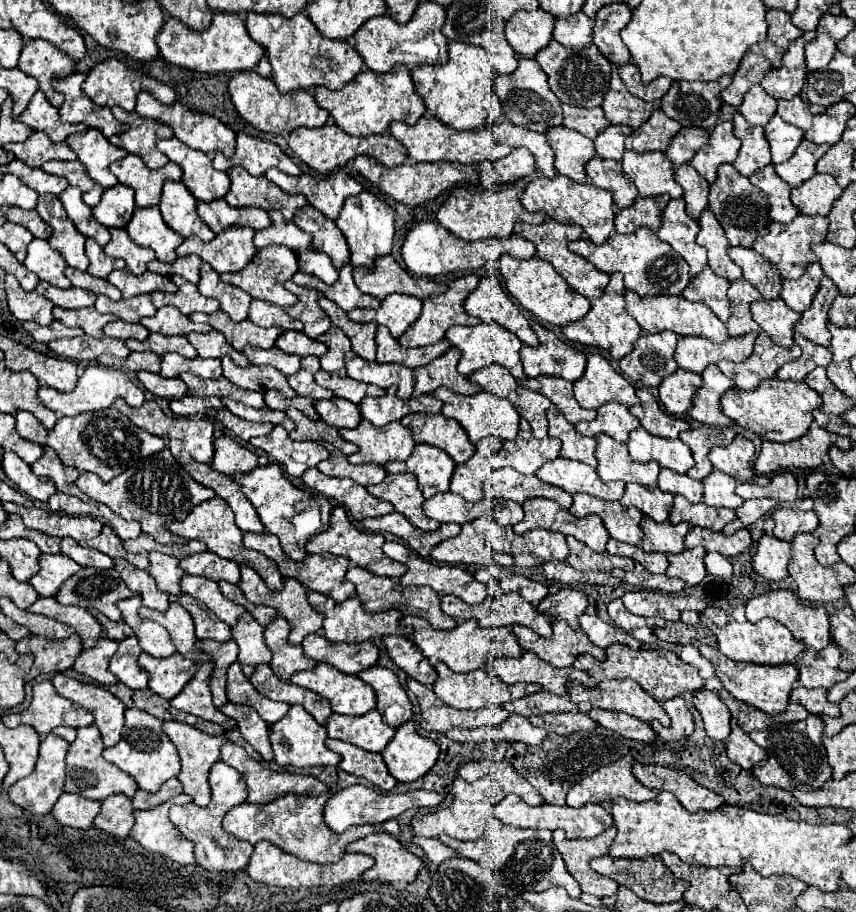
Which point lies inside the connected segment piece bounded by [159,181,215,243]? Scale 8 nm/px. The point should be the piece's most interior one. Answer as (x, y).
(178, 209)

